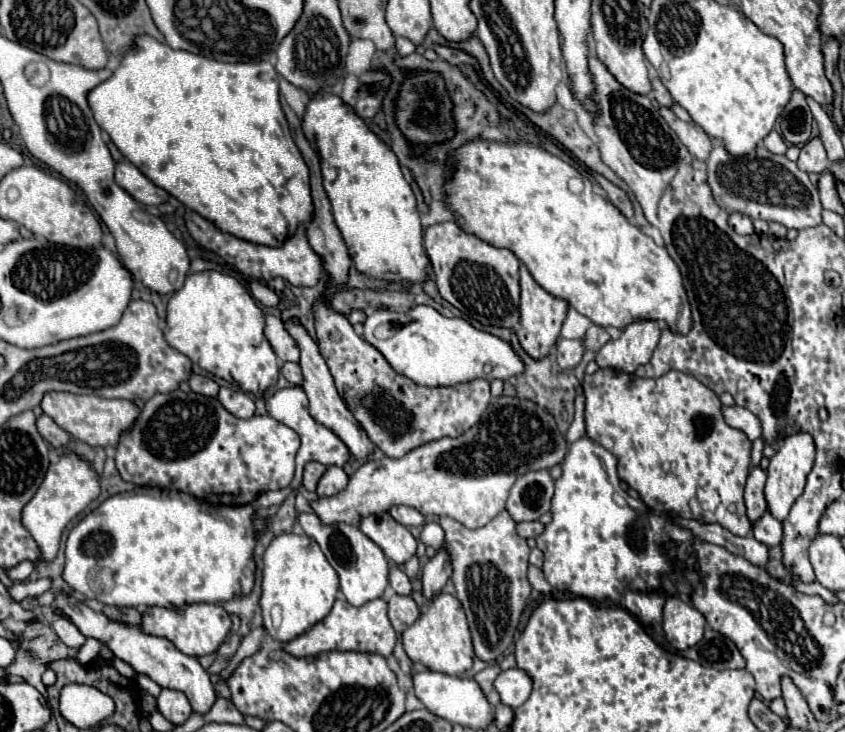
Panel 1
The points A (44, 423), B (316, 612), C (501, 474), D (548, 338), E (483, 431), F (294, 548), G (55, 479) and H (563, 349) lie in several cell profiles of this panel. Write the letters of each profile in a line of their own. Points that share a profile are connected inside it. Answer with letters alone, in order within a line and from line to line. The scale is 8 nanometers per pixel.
A
B F
C E
D
G
H

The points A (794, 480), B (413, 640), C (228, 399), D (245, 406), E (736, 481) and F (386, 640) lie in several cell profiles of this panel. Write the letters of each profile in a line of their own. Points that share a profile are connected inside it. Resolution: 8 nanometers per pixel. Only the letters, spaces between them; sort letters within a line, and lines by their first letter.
A
B
C D
E
F

